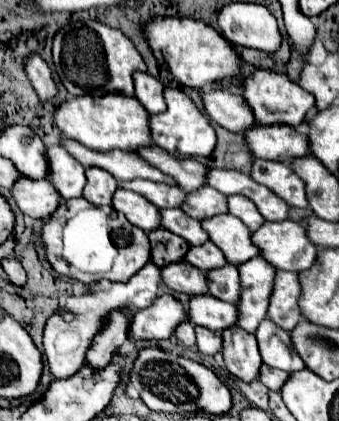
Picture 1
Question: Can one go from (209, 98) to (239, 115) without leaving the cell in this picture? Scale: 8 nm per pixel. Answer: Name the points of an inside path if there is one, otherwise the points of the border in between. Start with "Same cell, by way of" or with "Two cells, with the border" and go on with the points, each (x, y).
Same cell, by way of (225, 105)

